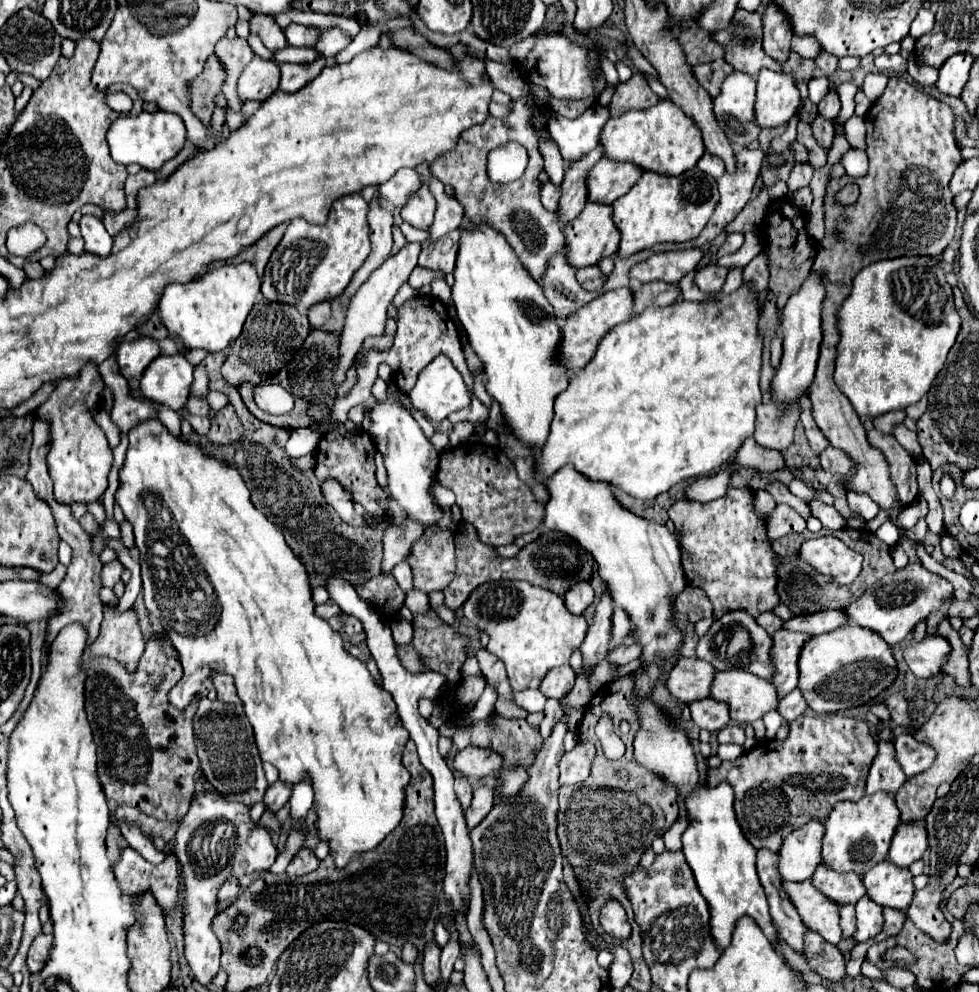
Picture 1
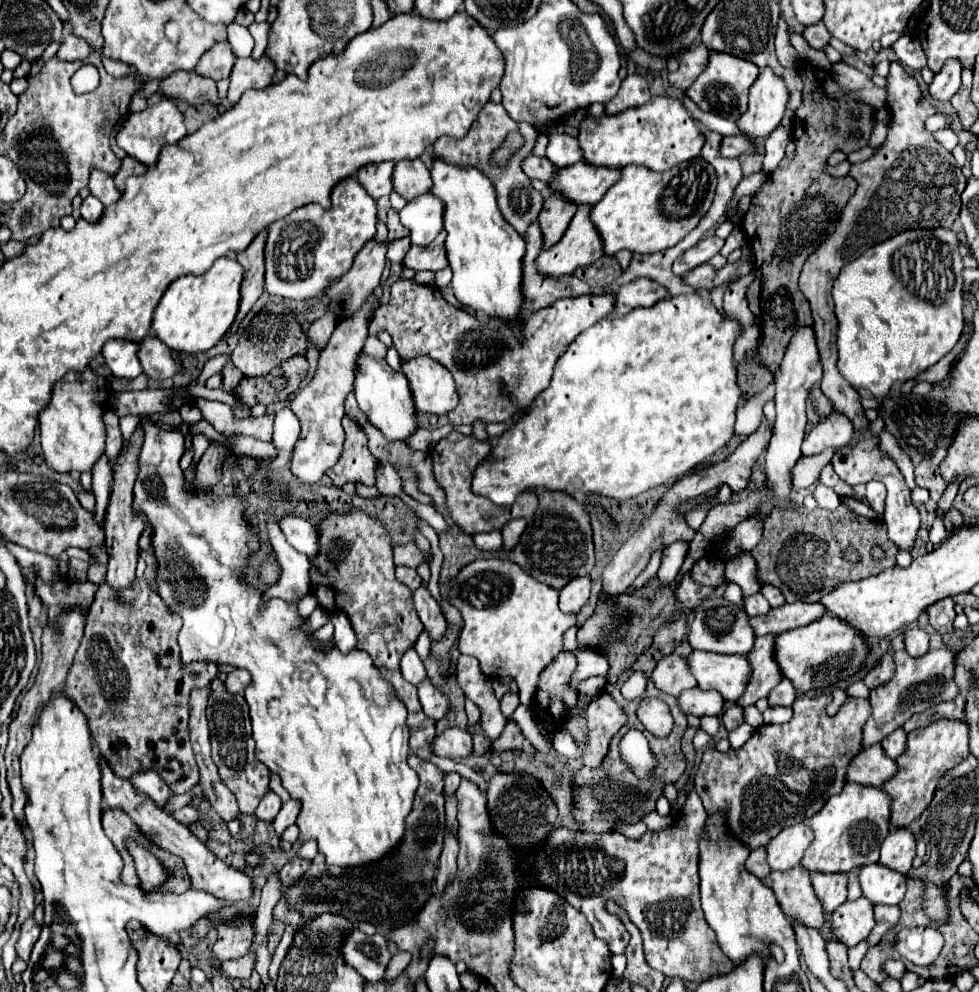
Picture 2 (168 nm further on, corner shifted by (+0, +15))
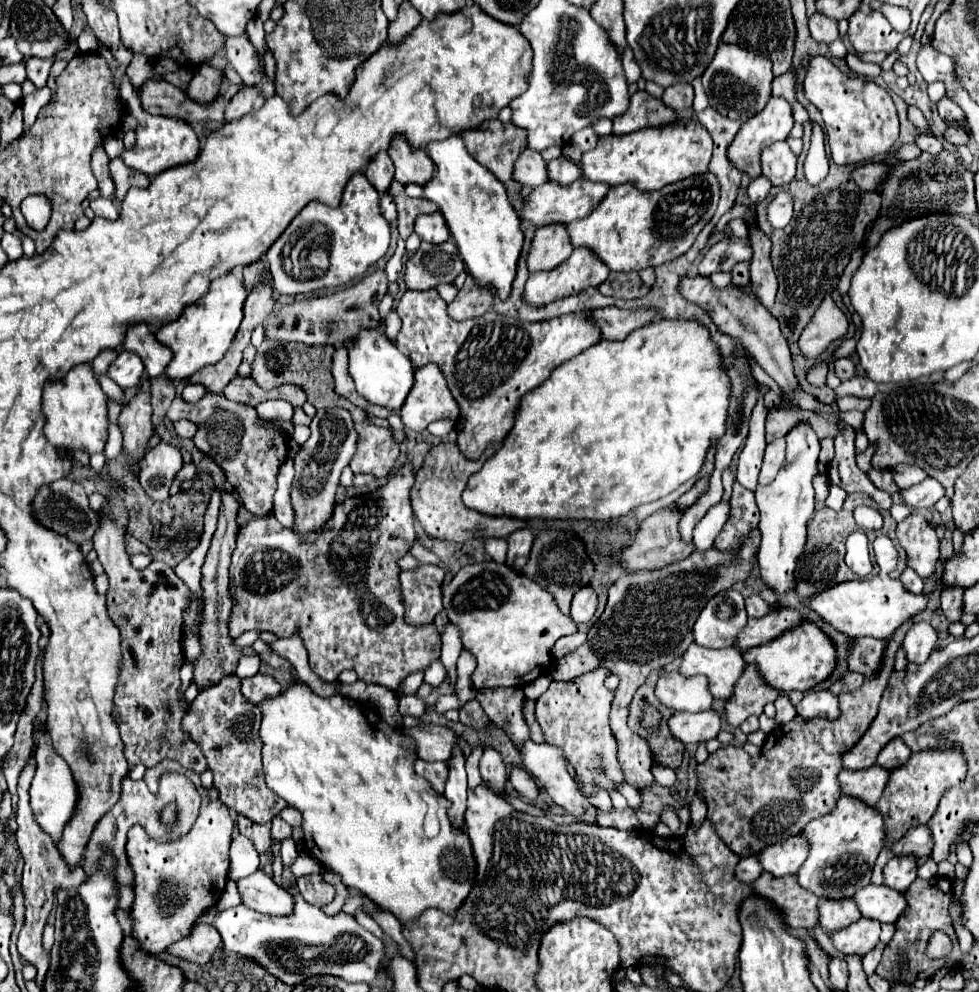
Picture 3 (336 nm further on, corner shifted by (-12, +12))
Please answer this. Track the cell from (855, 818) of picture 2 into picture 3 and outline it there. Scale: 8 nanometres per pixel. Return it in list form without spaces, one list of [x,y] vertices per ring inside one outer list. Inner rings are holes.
[[[841,796],[829,816],[811,820],[801,836],[809,844],[809,856],[797,872],[797,882],[817,898],[853,898],[859,888],[871,884],[871,872],[885,842],[885,824],[875,808],[865,808],[861,800]]]

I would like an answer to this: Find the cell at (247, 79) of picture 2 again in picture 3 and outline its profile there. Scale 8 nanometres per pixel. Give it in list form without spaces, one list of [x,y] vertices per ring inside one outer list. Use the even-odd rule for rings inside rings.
[[[243,86],[243,90],[239,94],[233,96],[233,100],[229,102],[229,106],[225,108],[225,120],[223,124],[227,122],[233,122],[233,120],[239,120],[243,118],[245,114],[251,114],[251,112],[257,112],[261,106],[263,106],[263,96],[257,92],[257,88],[253,86]]]

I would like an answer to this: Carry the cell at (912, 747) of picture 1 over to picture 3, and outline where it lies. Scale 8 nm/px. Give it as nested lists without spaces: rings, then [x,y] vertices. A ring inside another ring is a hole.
[[[893,738],[877,756],[875,760],[875,766],[881,766],[885,770],[895,770],[899,766],[903,766],[907,760],[909,760],[911,752],[907,748],[907,744],[901,740],[901,738]]]

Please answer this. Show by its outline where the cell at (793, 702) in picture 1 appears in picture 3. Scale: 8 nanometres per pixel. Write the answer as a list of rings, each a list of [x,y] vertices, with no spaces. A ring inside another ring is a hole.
[[[781,696],[775,700],[775,706],[777,706],[777,716],[775,716],[775,722],[777,724],[787,724],[791,718],[797,716],[795,712],[795,706],[791,704],[791,700],[787,696]]]

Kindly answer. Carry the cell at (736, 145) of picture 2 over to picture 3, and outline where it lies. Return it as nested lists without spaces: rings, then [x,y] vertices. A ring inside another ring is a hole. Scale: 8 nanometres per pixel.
[[[785,140],[771,144],[761,154],[763,176],[767,176],[773,182],[773,186],[789,184],[795,176],[795,166],[797,166],[797,156],[791,152]]]

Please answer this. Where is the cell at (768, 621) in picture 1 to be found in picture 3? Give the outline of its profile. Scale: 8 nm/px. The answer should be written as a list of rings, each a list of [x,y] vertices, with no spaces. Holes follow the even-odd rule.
[[[753,594],[753,596],[745,598],[745,610],[747,610],[749,616],[761,618],[761,616],[765,616],[765,614],[771,612],[771,606],[765,600],[761,600],[757,594]]]

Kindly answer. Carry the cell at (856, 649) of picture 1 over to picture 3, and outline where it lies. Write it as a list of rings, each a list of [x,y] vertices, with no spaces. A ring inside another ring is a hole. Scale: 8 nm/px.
[[[803,622],[767,644],[749,648],[743,652],[747,666],[755,666],[765,684],[775,690],[809,690],[825,680],[835,668],[835,646],[833,642],[811,622]]]

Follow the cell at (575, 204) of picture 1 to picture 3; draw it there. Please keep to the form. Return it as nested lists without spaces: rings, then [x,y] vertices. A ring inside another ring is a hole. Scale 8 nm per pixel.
[[[561,224],[539,228],[531,242],[527,268],[529,272],[553,270],[561,262],[565,262],[571,256],[571,252],[573,248],[569,248],[569,240],[565,240],[565,228],[561,228]]]

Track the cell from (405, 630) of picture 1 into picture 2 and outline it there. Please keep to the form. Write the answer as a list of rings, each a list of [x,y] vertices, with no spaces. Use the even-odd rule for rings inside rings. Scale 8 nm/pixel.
[[[413,647],[409,651],[405,651],[405,655],[401,659],[401,673],[413,685],[419,685],[427,677],[425,667],[423,667],[423,661],[419,659],[419,655],[415,653]]]

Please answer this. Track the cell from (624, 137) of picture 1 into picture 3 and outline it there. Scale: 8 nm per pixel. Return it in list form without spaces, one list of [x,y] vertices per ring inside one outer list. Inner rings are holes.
[[[687,118],[673,128],[643,128],[641,132],[633,132],[629,136],[611,134],[599,138],[597,148],[583,154],[581,170],[583,178],[589,182],[603,182],[607,186],[633,184],[641,192],[653,192],[667,184],[707,172],[711,152],[713,142],[709,132],[705,132],[705,128],[697,120]]]

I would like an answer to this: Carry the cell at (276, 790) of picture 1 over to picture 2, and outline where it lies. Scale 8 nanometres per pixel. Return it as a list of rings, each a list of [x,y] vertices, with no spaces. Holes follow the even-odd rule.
[[[267,791],[265,797],[259,801],[259,807],[257,807],[255,815],[263,821],[273,821],[275,815],[279,813],[279,809],[281,809],[281,797],[273,791]]]

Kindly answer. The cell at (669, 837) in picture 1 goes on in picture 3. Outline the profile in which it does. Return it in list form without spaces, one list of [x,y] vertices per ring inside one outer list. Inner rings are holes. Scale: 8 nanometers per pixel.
[[[652,762],[651,772],[654,776],[655,781],[663,787],[671,789],[677,782],[675,771],[669,767],[665,767]]]

